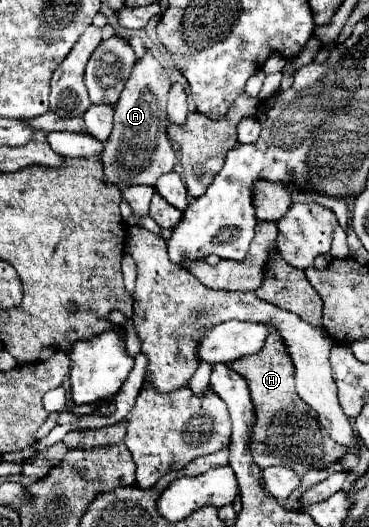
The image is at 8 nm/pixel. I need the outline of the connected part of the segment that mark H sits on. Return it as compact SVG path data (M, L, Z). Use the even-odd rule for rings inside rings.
M271 333L265 341L265 347L257 355L237 359L231 363L231 367L237 373L241 373L249 383L251 399L257 413L257 425L251 439L251 453L253 461L261 469L281 465L293 469L299 477L303 477L311 469L327 469L329 465L345 457L345 447L335 443L323 431L319 419L309 413L309 407L301 403L295 391L295 367L279 333Z

